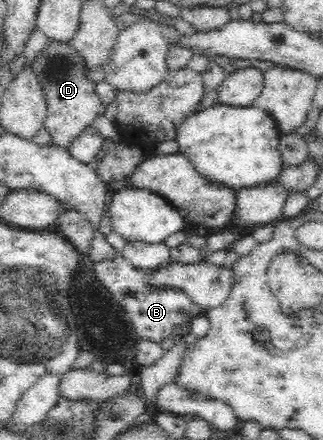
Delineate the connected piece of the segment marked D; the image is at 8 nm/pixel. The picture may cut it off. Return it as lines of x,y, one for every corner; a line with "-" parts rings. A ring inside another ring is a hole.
49,41
47,47
31,60
29,65
32,67
32,70
35,70
39,74
40,85
44,87
45,98
48,104
44,127
49,131
51,145
59,147
59,149
69,150
72,142
88,126
91,126
91,123
93,123
99,114
99,108
102,106
102,103
95,92
96,83
86,77
81,57
75,53
70,44

